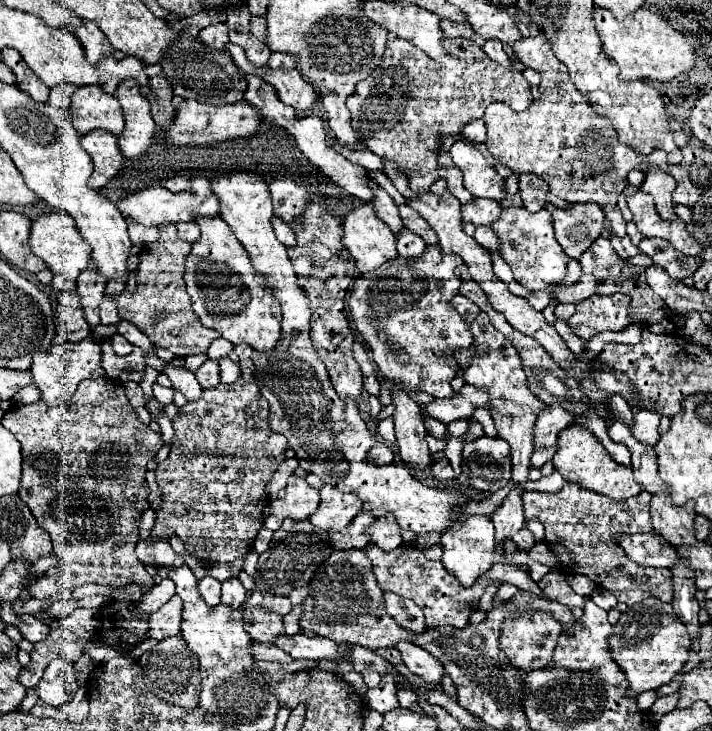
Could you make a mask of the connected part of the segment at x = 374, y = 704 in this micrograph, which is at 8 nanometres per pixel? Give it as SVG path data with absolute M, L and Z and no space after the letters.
M389 673L382 678L378 687L368 689L364 697L368 706L381 714L400 706L394 679Z

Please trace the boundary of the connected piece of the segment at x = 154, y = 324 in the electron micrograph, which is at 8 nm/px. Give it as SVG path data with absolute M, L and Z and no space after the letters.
M161 225L159 239L145 245L141 251L141 263L137 269L139 289L135 295L121 293L117 297L119 317L131 321L139 331L143 331L151 343L169 349L175 357L187 357L197 353L207 353L209 345L221 337L201 325L199 317L191 309L191 301L185 291L185 259L191 253L191 243L177 237L175 225Z

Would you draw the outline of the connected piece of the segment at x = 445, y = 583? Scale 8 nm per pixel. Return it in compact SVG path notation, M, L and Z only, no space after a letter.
M367 545L365 549L365 555L371 559L373 563L373 573L381 585L383 591L393 591L401 597L409 597L413 599L425 619L427 619L427 627L439 627L439 625L451 625L451 627L457 627L457 629L463 629L469 625L469 615L473 611L479 609L479 599L481 595L485 593L485 589L493 583L511 583L511 585L517 585L521 589L527 589L527 591L537 591L537 585L535 581L523 571L523 569L517 569L513 565L507 565L507 563L495 563L487 573L483 573L483 577L479 577L475 581L475 585L471 587L463 587L459 581L455 581L455 575L451 575L441 561L429 561L425 557L425 551L423 549L417 549L417 547L411 547L411 545L403 545L399 551L393 549L389 553L385 553L383 549L379 549L377 545Z

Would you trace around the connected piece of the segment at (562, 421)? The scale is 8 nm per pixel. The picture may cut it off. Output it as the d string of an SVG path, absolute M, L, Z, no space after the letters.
M551 404L534 425L533 447L551 447L557 444L557 433L574 423L575 417L559 405Z

